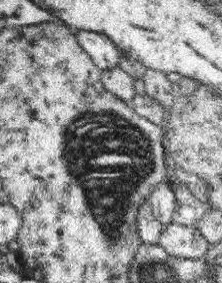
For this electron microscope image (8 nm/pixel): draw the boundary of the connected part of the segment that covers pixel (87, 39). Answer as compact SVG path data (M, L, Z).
M74 30L74 33L80 46L91 56L98 68L105 71L119 67L121 55L112 39L104 34L86 30Z

